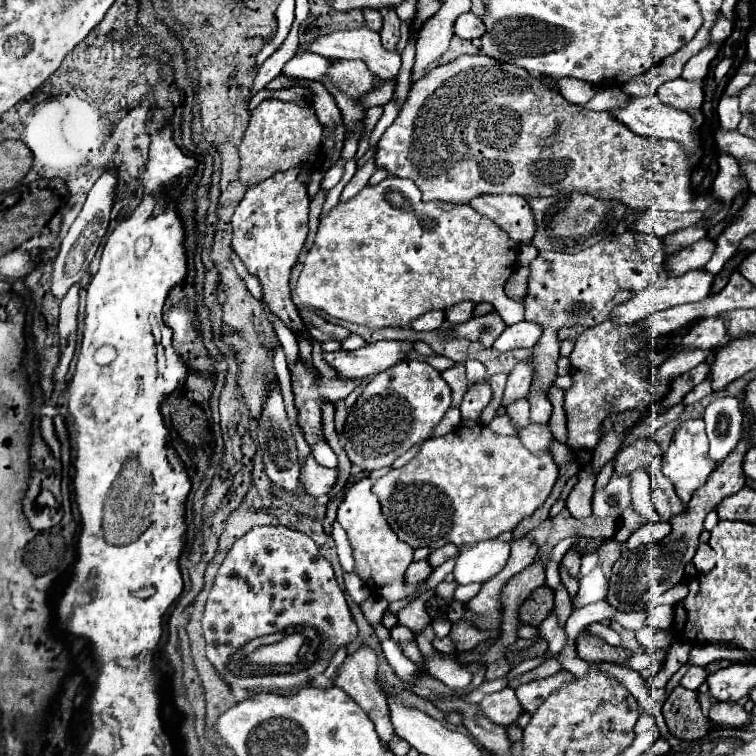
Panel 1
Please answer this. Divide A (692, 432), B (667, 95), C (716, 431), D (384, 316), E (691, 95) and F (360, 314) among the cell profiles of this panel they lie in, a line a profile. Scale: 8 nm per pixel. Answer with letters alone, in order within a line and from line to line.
A
B E
C
D F

